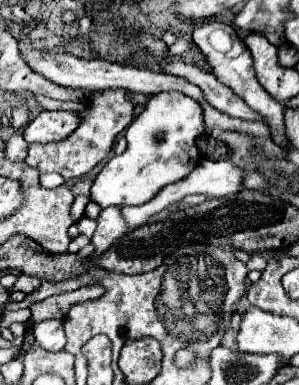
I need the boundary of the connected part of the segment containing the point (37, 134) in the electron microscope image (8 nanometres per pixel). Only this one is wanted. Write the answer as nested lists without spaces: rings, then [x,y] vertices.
[[[42,111],[24,131],[28,143],[52,143],[62,141],[80,125],[78,113],[68,111]]]

